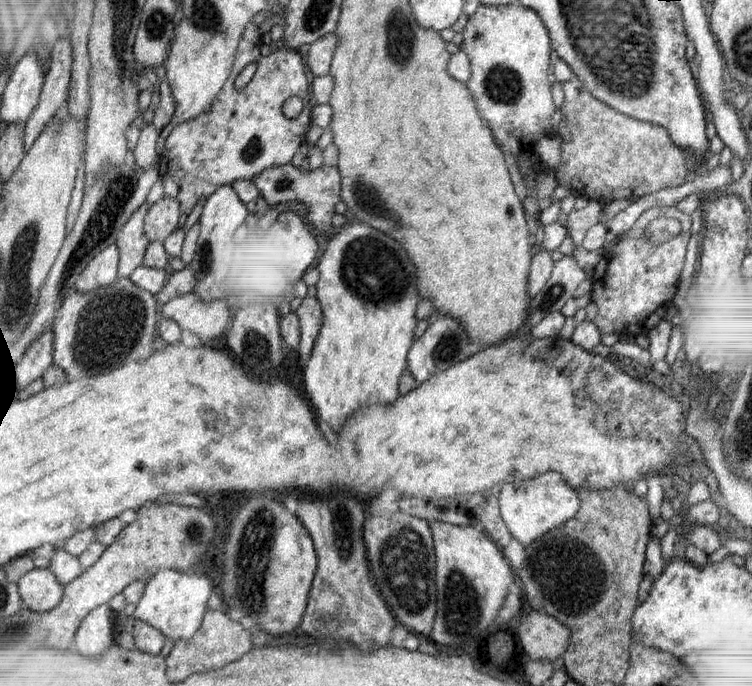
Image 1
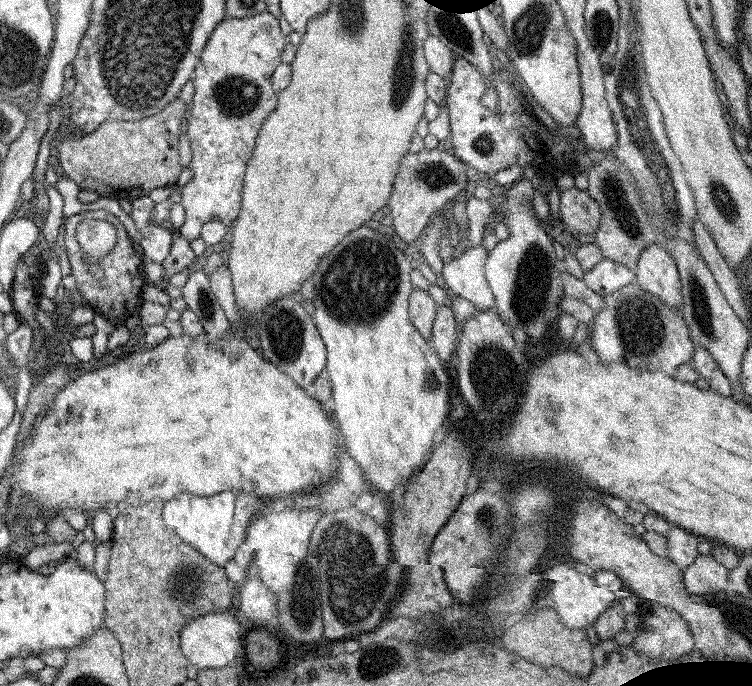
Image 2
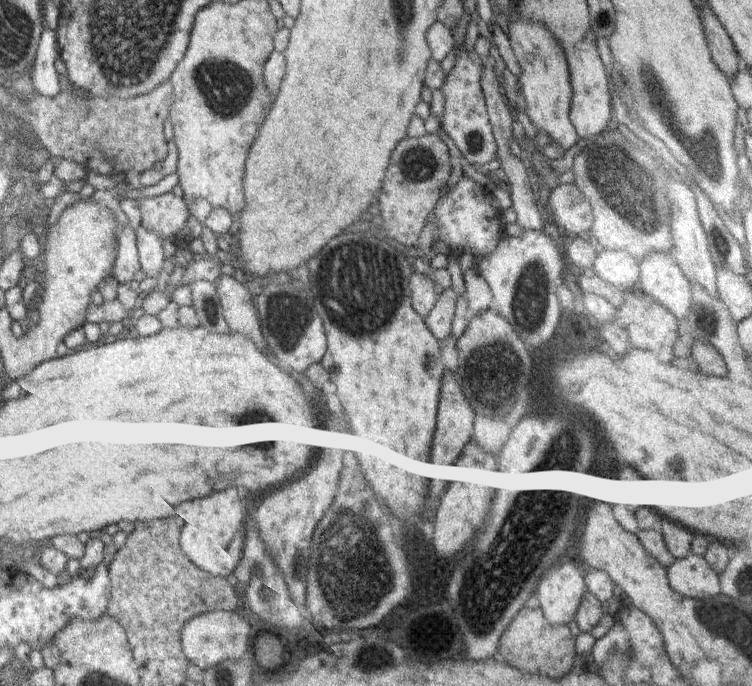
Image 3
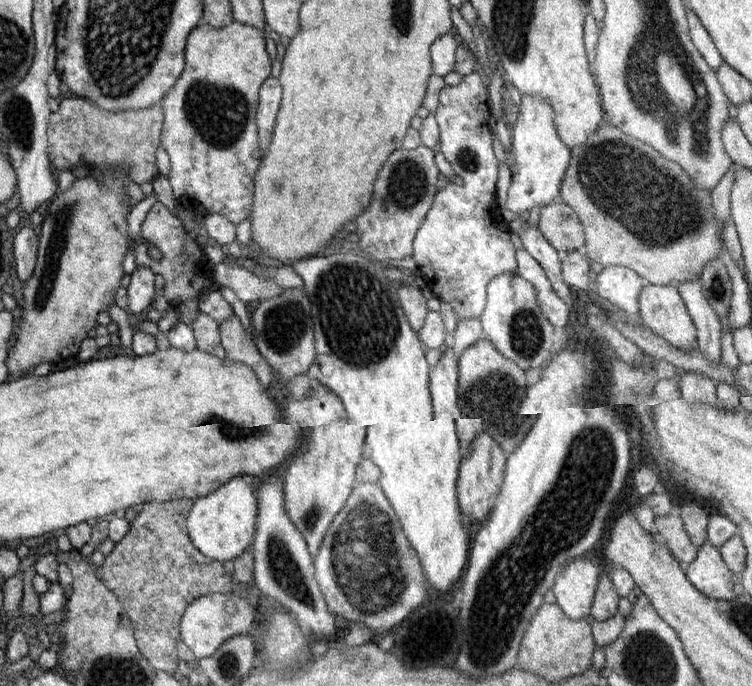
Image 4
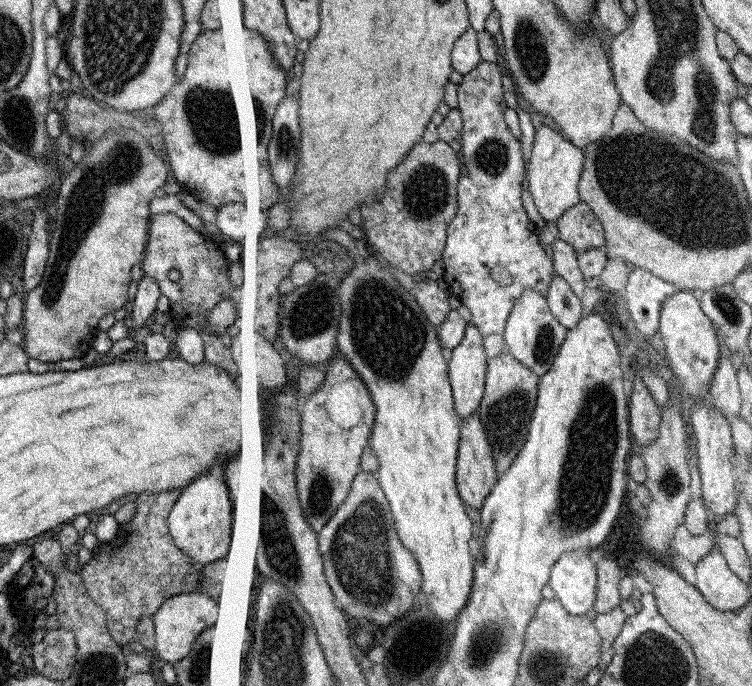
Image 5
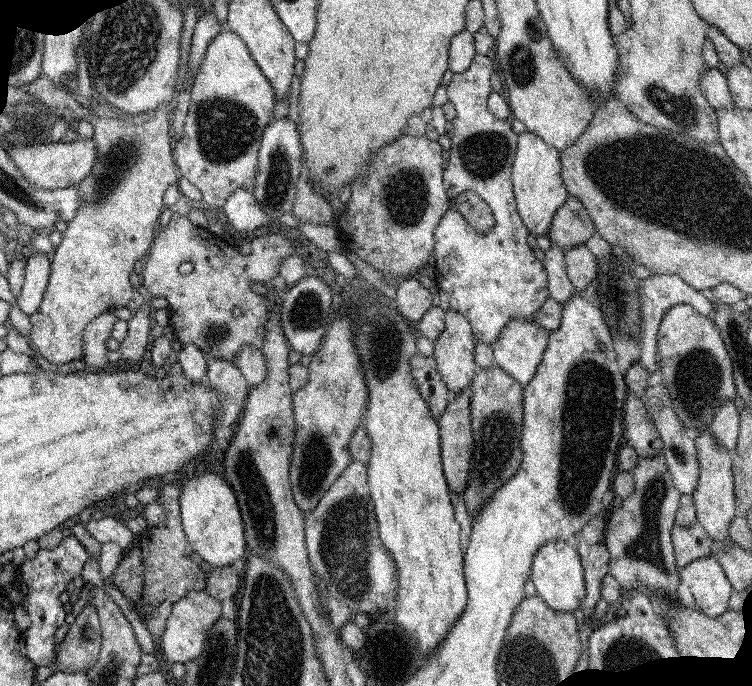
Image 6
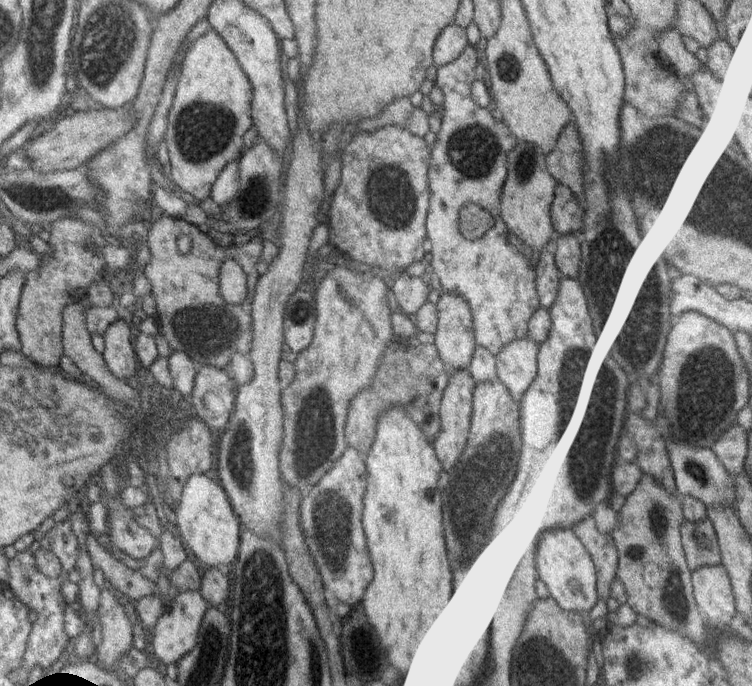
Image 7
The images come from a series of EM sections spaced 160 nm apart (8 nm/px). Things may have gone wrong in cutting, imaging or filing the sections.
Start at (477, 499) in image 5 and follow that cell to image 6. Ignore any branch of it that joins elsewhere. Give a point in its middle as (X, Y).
(457, 440)

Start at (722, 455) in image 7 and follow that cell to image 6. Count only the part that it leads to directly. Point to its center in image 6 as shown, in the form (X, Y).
(726, 422)

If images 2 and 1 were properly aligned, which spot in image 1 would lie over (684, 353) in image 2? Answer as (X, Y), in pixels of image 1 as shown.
(61, 357)

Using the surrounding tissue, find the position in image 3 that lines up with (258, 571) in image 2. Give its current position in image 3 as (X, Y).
(251, 565)

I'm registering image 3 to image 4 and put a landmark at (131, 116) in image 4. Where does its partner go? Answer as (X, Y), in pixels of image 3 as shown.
(136, 99)

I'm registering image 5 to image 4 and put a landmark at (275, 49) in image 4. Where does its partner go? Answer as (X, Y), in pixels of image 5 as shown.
(293, 48)

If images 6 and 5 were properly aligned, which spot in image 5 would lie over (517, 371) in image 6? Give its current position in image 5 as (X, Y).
(527, 371)

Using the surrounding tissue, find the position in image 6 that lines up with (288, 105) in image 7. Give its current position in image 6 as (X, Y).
(300, 111)

